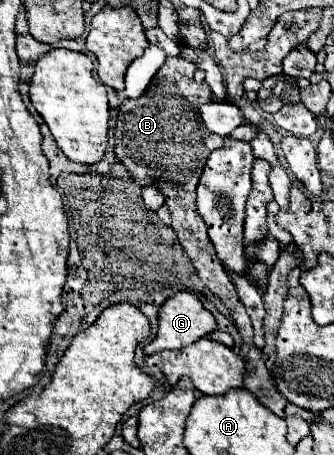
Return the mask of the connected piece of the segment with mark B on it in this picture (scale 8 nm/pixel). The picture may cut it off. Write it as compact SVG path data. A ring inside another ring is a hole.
M183 56L167 58L167 64L155 74L151 80L151 86L147 88L147 94L143 98L127 98L119 108L117 108L117 118L113 124L115 130L115 156L117 160L125 166L125 170L139 182L139 188L145 186L155 186L157 190L163 192L165 202L171 210L171 220L173 220L173 230L177 232L177 238L181 246L187 250L193 266L197 268L199 278L203 284L221 298L221 302L229 308L231 318L235 320L235 326L243 338L243 346L239 356L245 360L247 372L245 372L245 386L257 394L257 398L277 416L287 418L291 414L305 418L307 422L315 420L315 412L303 410L297 406L291 406L283 394L277 392L277 386L269 374L269 370L263 364L261 350L253 346L253 326L249 320L249 314L245 312L245 306L239 302L239 296L235 294L235 286L231 286L231 280L227 272L223 270L215 250L211 248L209 236L207 236L207 226L199 218L197 212L197 196L195 188L201 178L201 170L205 166L207 154L213 148L223 146L225 138L219 134L211 134L203 122L199 122L199 112L197 108L203 102L213 102L213 92L207 84L197 84L193 80L197 66Z

